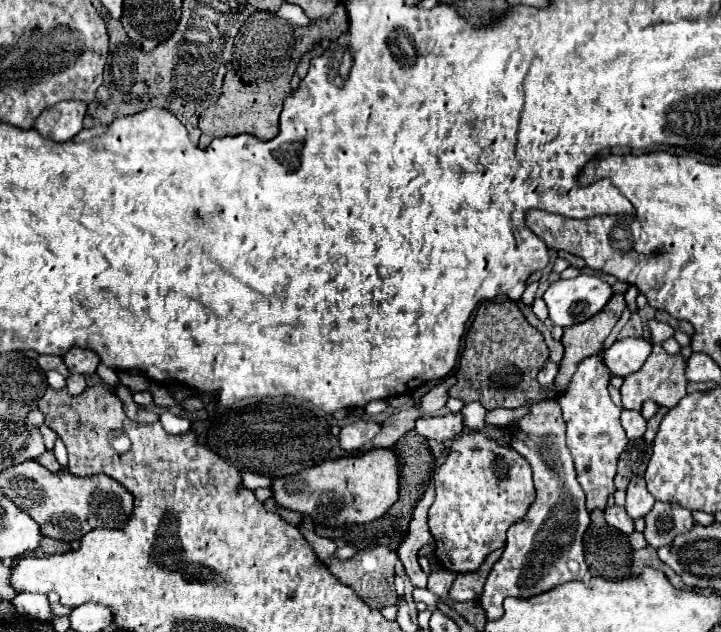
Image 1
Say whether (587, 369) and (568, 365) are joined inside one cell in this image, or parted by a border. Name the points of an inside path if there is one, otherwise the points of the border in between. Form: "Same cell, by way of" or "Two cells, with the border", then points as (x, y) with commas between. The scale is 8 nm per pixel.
Two cells, with the border (558, 399), (567, 388), (572, 376), (576, 373), (578, 364), (588, 358), (588, 356), (601, 354)

